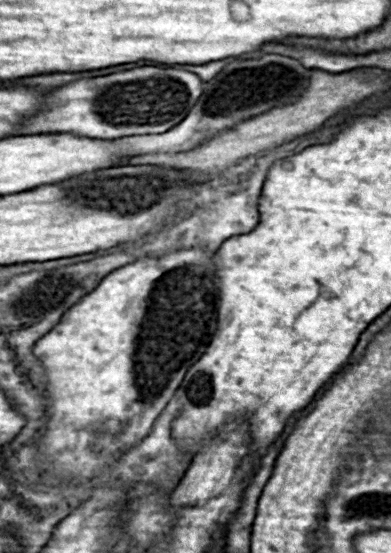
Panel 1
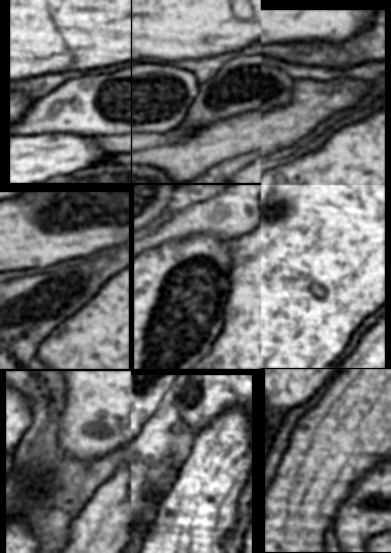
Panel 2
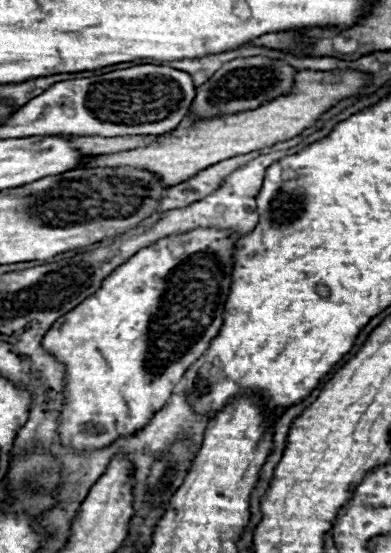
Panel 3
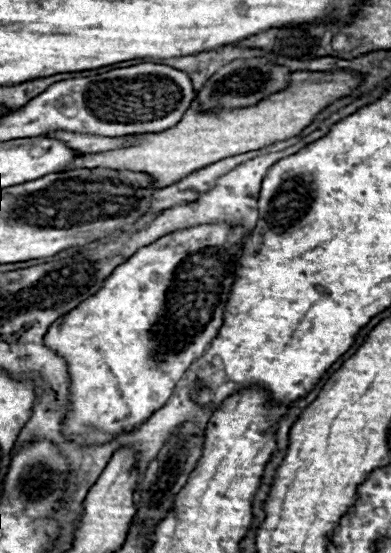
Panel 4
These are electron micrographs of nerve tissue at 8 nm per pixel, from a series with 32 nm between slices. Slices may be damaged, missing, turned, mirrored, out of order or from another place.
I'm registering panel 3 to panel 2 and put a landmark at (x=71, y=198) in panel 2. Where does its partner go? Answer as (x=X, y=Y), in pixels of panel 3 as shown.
(x=73, y=191)

